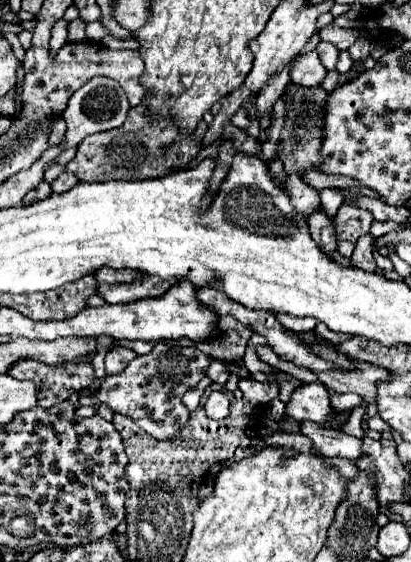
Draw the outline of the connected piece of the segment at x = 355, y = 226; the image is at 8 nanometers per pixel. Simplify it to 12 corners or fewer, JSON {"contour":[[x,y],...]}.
{"contour":[[353,200],[335,216],[337,240],[355,244],[375,218]]}

